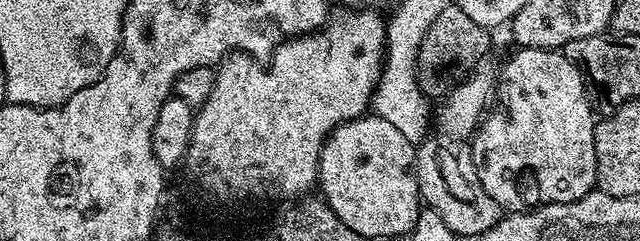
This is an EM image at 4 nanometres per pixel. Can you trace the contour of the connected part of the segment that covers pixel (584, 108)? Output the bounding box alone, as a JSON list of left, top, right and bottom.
[472,47,598,213]

